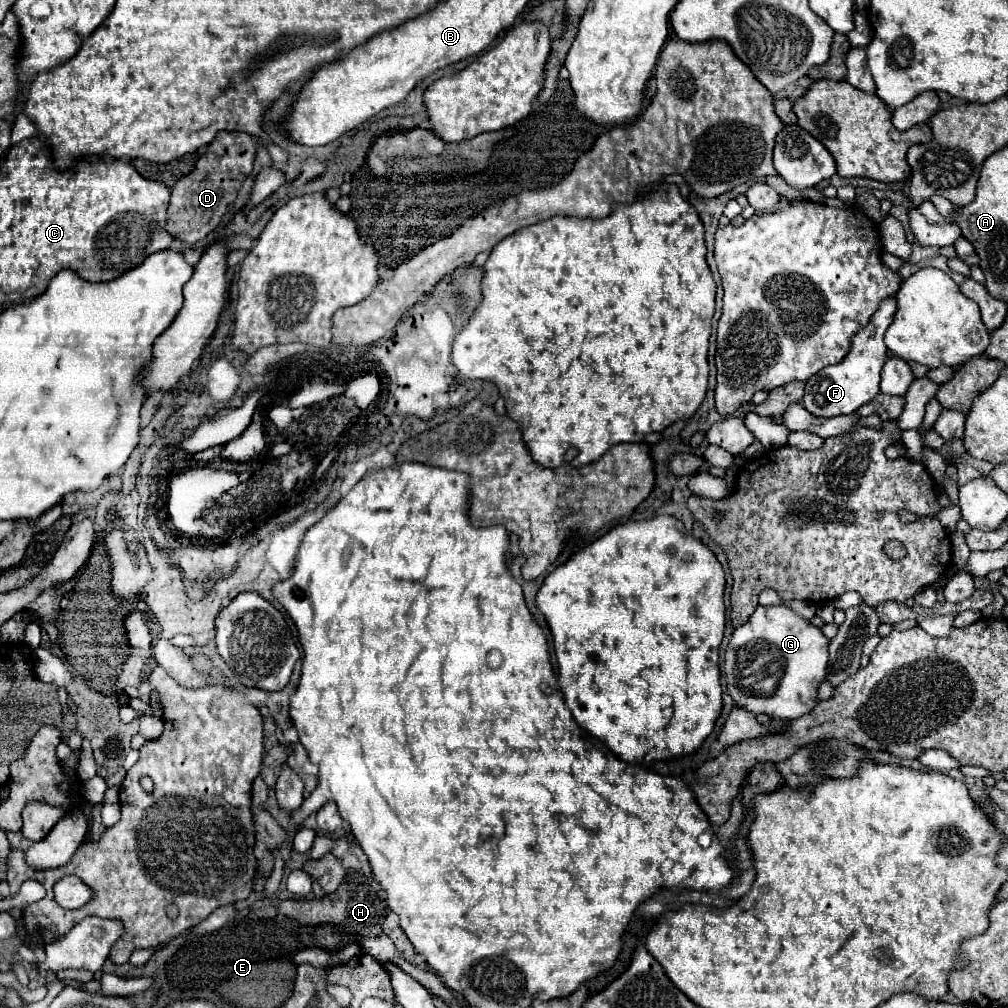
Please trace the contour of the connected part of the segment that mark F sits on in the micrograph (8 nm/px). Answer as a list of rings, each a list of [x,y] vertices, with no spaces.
[[[891,297],[889,301],[883,301],[879,311],[869,323],[869,329],[863,329],[853,337],[853,347],[841,363],[827,365],[825,369],[821,369],[821,373],[815,373],[813,377],[809,377],[805,385],[805,395],[803,395],[803,405],[809,413],[817,417],[851,415],[879,393],[881,369],[887,359],[887,345],[883,341],[883,335],[891,325],[893,313],[895,313],[895,297]]]

